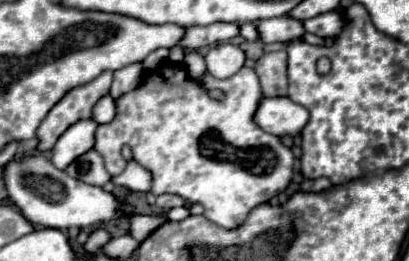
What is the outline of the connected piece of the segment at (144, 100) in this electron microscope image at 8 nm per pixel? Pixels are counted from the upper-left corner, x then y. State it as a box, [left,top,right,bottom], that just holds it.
[93,61,293,229]

